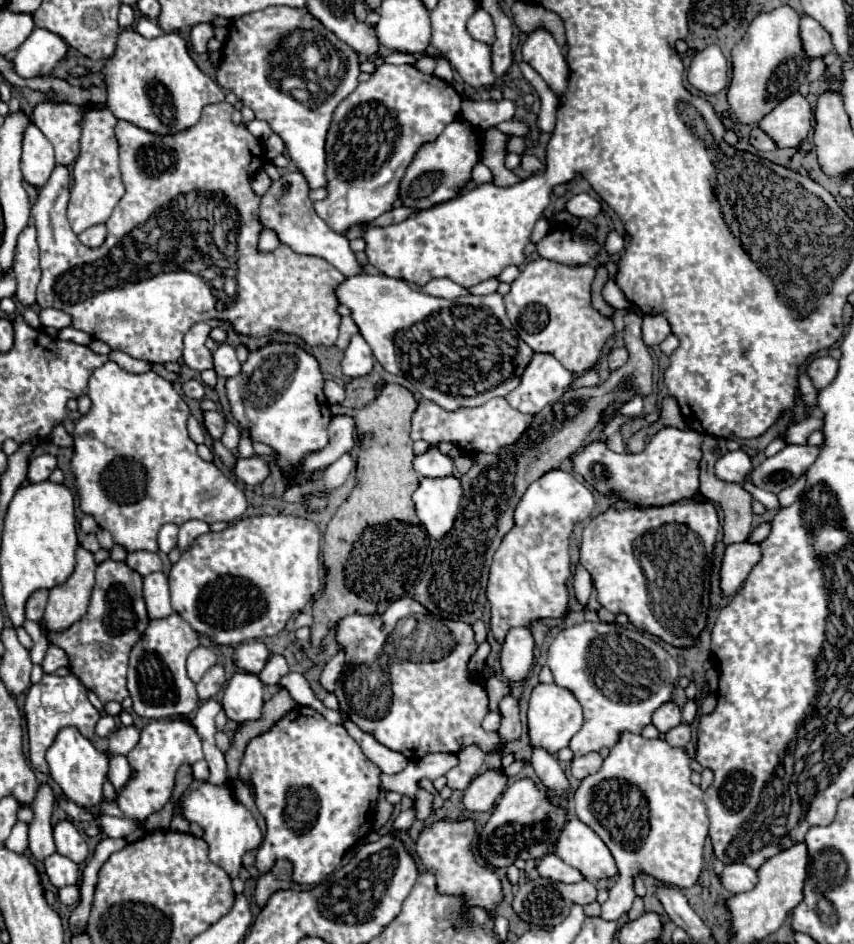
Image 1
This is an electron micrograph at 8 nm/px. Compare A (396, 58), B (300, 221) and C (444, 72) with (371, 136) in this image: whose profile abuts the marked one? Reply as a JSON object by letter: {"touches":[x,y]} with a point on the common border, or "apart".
{"A":{"touches":[398,64]},"B":{"touches":[325,222]},"C":{"touches":[442,79]}}

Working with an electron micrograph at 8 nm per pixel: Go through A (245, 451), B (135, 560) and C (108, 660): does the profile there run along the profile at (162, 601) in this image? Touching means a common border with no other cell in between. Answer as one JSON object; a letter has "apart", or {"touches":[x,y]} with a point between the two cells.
{"A":"apart","B":{"touches":[152,572]},"C":{"touches":[144,600]}}

